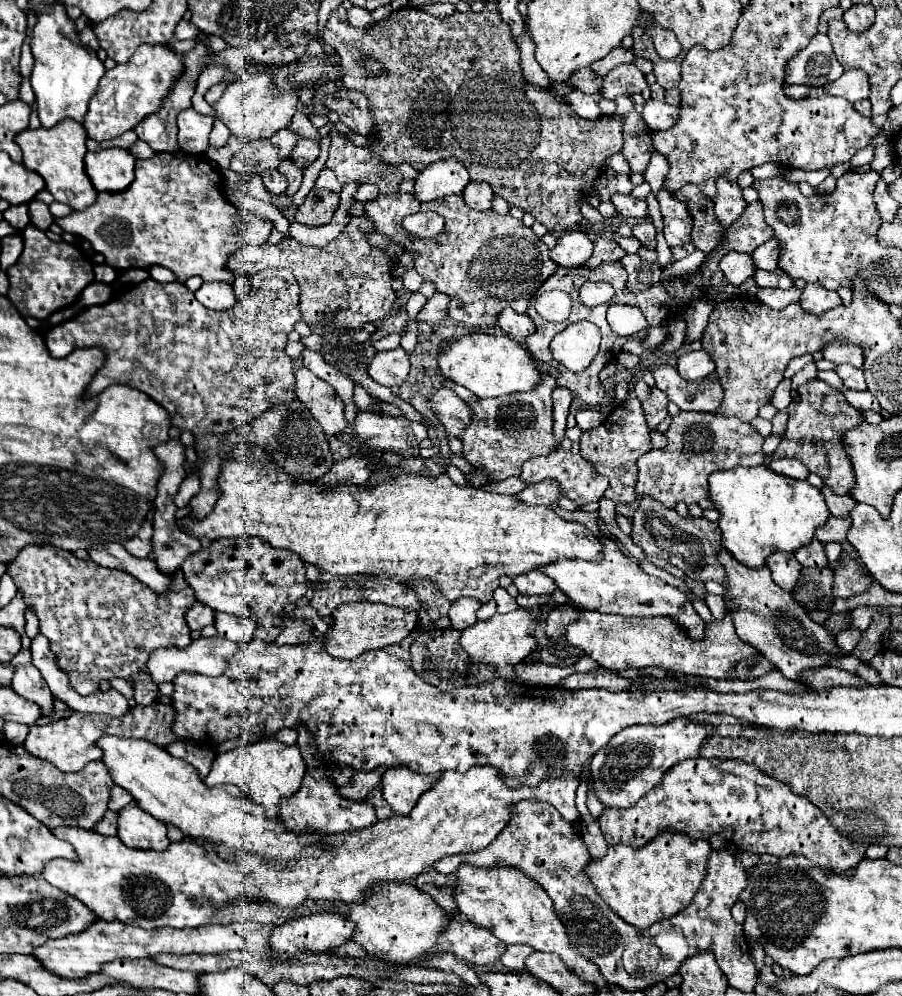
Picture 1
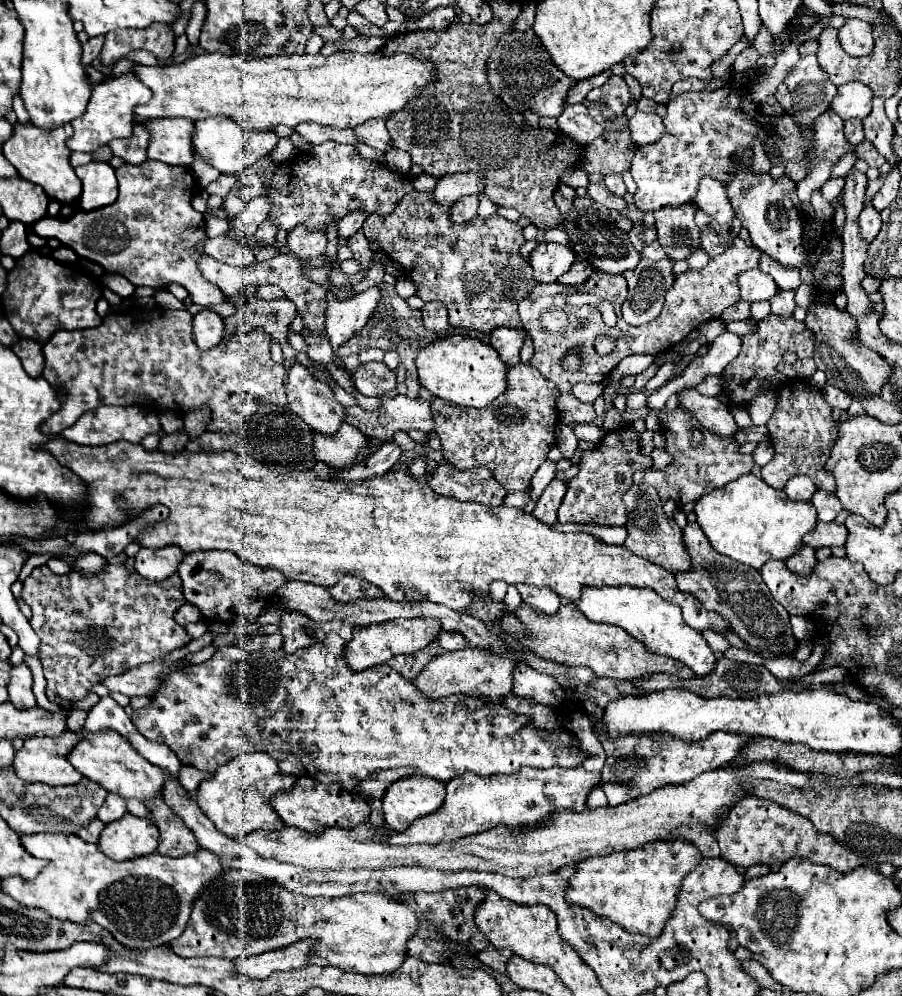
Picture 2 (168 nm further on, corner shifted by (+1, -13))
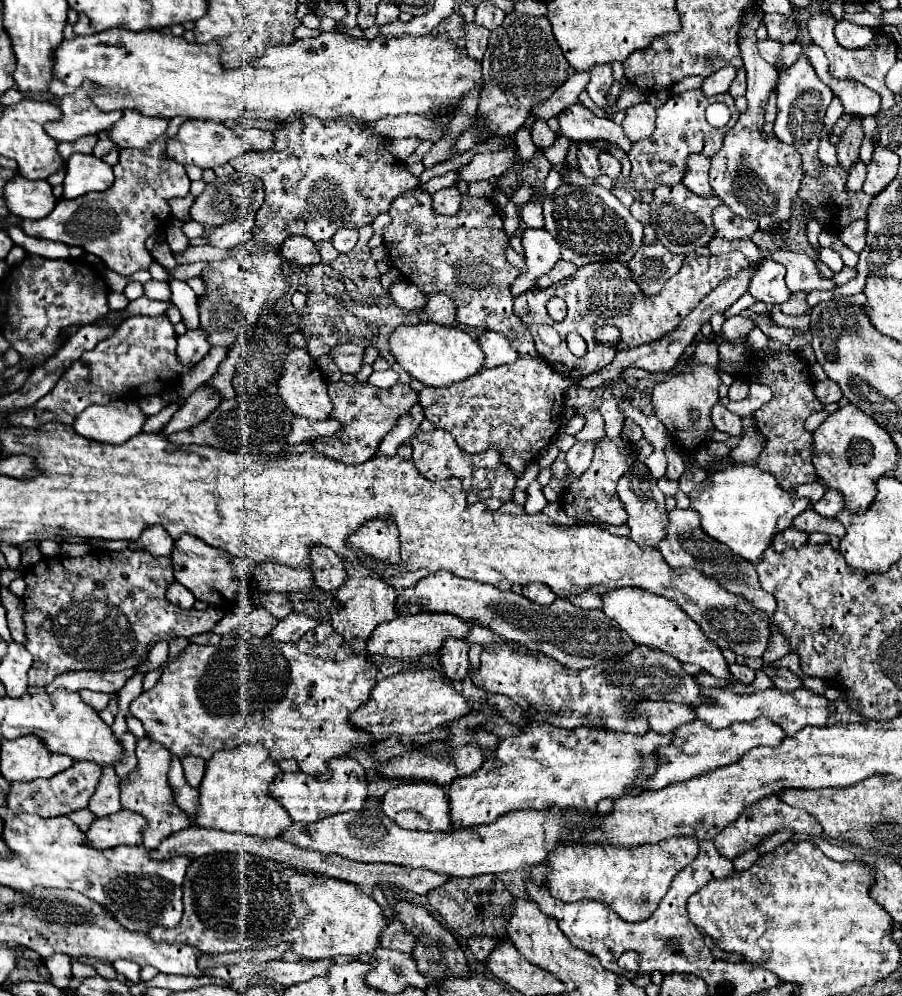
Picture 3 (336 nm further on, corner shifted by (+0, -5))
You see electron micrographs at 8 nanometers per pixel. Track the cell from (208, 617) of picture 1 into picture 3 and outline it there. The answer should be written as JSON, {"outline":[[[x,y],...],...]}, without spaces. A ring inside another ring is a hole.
{"outline":[[[171,583],[169,589],[167,589],[167,599],[177,605],[177,607],[183,607],[183,609],[191,609],[193,603],[195,603],[195,597],[185,589],[181,587],[181,583]]]}

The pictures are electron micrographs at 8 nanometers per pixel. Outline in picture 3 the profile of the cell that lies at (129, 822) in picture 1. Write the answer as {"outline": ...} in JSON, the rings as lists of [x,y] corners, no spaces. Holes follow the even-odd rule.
{"outline":[[[121,809],[113,815],[95,819],[85,831],[85,843],[99,849],[111,849],[117,845],[141,845],[141,829],[145,827],[145,819],[135,811]]]}

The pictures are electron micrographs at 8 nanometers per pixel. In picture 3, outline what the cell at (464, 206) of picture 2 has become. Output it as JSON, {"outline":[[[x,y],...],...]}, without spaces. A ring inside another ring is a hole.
{"outline":[[[445,187],[433,195],[433,211],[437,215],[455,215],[461,205],[461,193],[457,187]]]}

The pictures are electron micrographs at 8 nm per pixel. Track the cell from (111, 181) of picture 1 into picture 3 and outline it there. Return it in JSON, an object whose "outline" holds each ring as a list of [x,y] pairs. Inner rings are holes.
{"outline":[[[75,153],[67,159],[67,175],[63,181],[63,197],[75,199],[91,191],[105,191],[113,185],[113,169],[93,155]]]}

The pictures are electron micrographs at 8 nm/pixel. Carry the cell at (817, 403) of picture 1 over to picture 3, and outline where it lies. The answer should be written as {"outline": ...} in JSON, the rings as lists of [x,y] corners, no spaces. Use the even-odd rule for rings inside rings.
{"outline":[[[769,339],[767,349],[773,351],[775,355],[763,357],[755,365],[751,365],[751,363],[731,365],[719,357],[719,369],[733,377],[745,377],[749,383],[767,385],[773,391],[773,399],[753,413],[755,425],[761,431],[761,435],[765,437],[765,449],[757,457],[757,467],[761,471],[775,475],[777,483],[783,489],[793,489],[797,485],[817,481],[817,475],[815,475],[815,469],[811,463],[813,435],[803,429],[803,423],[811,413],[821,411],[823,405],[813,395],[813,379],[811,379],[807,367],[801,367],[799,361],[795,361],[793,351],[775,339]]]}

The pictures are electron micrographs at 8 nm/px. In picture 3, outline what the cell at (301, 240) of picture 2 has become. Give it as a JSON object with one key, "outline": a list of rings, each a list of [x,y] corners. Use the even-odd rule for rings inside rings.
{"outline":[[[289,237],[281,245],[281,255],[295,267],[309,267],[321,261],[315,243],[307,237]]]}

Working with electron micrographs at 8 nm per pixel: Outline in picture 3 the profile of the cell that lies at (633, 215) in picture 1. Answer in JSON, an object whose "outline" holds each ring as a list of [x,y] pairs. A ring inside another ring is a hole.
{"outline":[[[581,141],[577,143],[579,147],[579,153],[577,153],[577,163],[579,163],[579,171],[585,175],[585,177],[599,177],[601,171],[599,171],[599,161],[597,161],[597,147],[591,145],[591,141]]]}

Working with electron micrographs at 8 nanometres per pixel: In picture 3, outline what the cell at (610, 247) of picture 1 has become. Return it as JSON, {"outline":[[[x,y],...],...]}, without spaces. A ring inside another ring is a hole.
{"outline":[[[561,259],[561,261],[557,261],[557,267],[553,267],[553,271],[549,271],[549,273],[541,275],[541,279],[537,279],[535,289],[547,289],[549,285],[553,285],[565,277],[571,277],[575,271],[577,271],[577,267],[573,263]]]}

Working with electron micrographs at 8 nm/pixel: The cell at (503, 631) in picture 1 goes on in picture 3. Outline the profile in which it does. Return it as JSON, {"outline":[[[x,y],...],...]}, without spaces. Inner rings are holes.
{"outline":[[[433,669],[401,671],[399,675],[379,681],[369,699],[349,715],[349,723],[359,731],[367,731],[373,741],[387,739],[389,735],[417,735],[437,729],[441,723],[459,719],[471,711],[463,693],[457,691],[457,685],[447,681],[441,673]]]}

